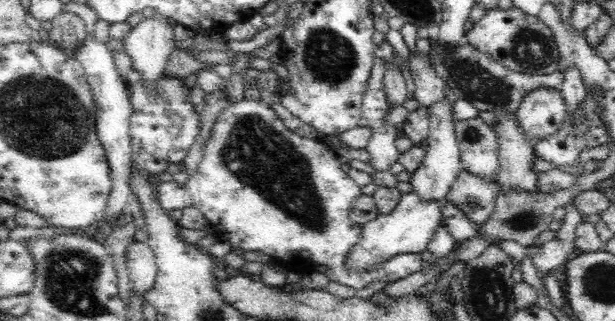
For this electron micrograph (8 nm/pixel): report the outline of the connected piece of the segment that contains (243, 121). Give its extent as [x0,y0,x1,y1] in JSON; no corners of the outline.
[156,98,422,289]

